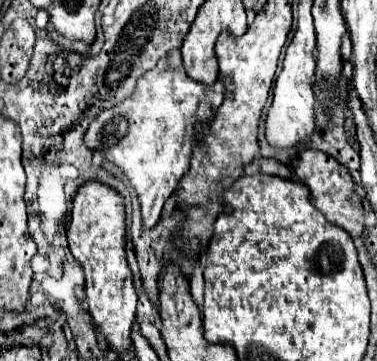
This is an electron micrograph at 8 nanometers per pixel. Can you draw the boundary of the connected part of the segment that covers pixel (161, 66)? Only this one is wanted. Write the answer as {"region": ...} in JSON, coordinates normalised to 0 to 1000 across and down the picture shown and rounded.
{"region":[[[462,136],[366,219],[345,269],[297,302],[276,302],[244,335],[223,396],[249,418],[271,418],[350,501],[366,529],[382,629],[403,629],[424,607],[435,562],[504,463],[515,341],[562,335],[605,252],[615,252],[610,208],[578,208],[568,235],[525,230],[493,208],[477,136]]]}

